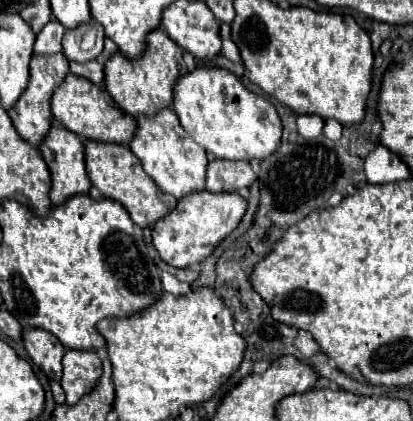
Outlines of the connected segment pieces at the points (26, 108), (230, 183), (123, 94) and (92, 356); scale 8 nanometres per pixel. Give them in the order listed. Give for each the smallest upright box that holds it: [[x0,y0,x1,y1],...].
[[10,54,70,148],[206,160,256,192],[104,28,188,116],[60,350,102,404]]

